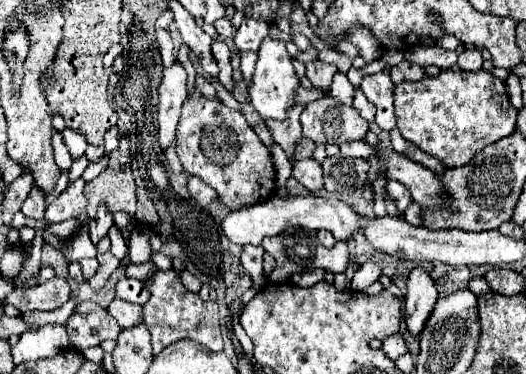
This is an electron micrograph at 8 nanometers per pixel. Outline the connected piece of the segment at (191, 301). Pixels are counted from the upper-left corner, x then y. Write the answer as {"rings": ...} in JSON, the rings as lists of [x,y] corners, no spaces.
{"rings":[[[158,270],[148,282],[146,282],[148,290],[150,290],[150,300],[144,304],[144,324],[148,326],[150,334],[152,334],[152,348],[154,354],[160,354],[160,350],[164,350],[166,346],[188,338],[194,342],[200,342],[202,346],[206,346],[212,352],[220,352],[222,350],[222,334],[220,334],[220,322],[218,322],[218,304],[216,302],[204,302],[198,294],[188,292],[178,274],[174,270],[162,272]]]}

